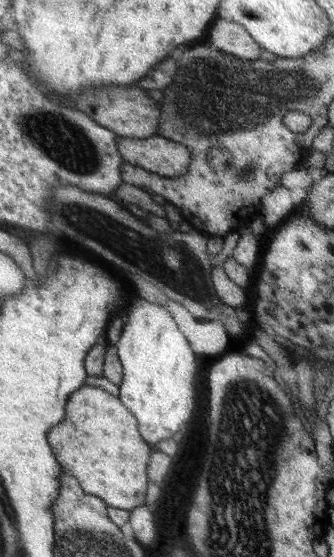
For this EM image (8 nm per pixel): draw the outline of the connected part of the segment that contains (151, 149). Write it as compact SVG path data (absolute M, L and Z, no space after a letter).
M159 135L149 139L118 136L118 149L125 162L162 177L179 177L191 168L192 156L188 148Z

